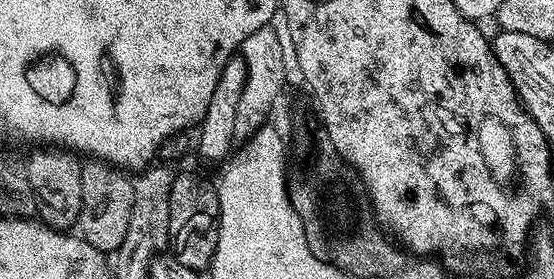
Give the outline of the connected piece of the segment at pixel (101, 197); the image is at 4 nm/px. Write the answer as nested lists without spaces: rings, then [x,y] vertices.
[[[87,160],[82,163],[82,167],[78,237],[93,244],[93,248],[114,252],[119,249],[121,240],[125,240],[125,232],[129,228],[129,211],[133,208],[135,183],[119,167],[110,166],[107,162]]]

